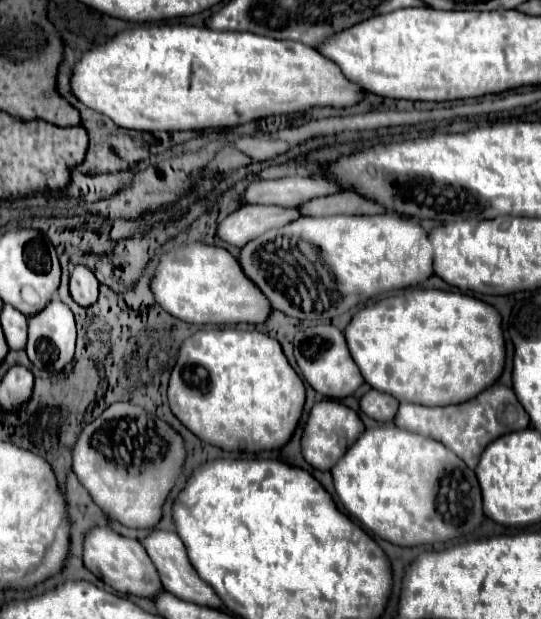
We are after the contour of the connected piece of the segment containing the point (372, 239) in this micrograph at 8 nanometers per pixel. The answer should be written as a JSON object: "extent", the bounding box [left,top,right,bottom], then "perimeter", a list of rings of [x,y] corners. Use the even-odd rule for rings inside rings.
{"extent":[239,214,433,320],"perimeter":[[[375,214],[375,216],[323,216],[323,218],[297,218],[285,226],[271,228],[259,238],[247,242],[239,256],[239,266],[245,276],[263,292],[263,296],[271,302],[273,310],[279,310],[291,318],[299,320],[329,320],[339,316],[351,306],[373,298],[377,294],[407,288],[427,280],[433,274],[431,268],[431,246],[425,230],[409,218],[401,218],[395,214]],[[303,242],[313,246],[313,254],[309,248],[303,248]]]}

